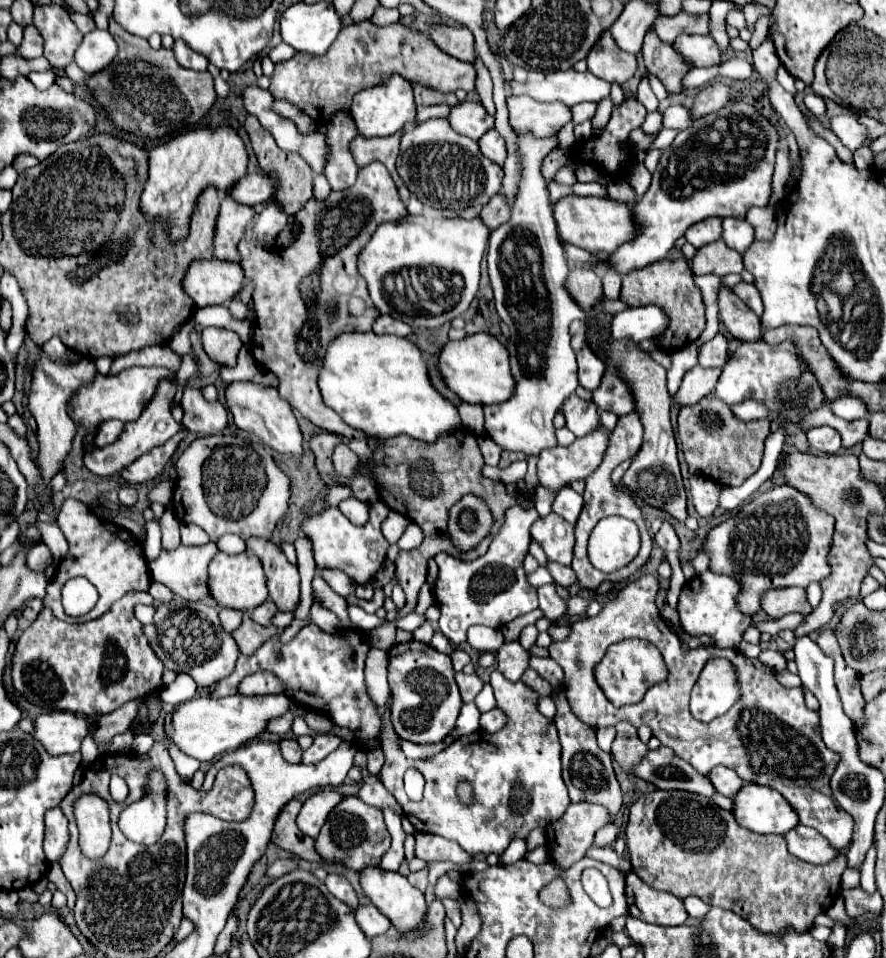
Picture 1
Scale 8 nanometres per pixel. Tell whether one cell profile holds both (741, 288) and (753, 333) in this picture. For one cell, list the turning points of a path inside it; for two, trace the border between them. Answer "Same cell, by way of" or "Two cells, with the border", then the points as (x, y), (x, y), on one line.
Two cells, with the border (731, 289), (744, 303), (750, 306), (754, 313), (761, 316)

